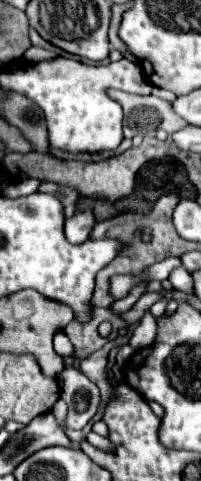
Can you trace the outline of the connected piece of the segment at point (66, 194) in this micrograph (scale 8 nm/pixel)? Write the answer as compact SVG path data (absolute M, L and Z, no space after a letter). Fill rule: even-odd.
M44 182L44 184L40 184L38 192L48 192L48 194L58 196L60 202L62 202L62 206L64 206L64 216L66 216L66 218L70 218L70 216L74 214L74 210L76 210L76 200L78 200L78 192L76 192L76 190L72 190L72 188L68 188L68 186Z

